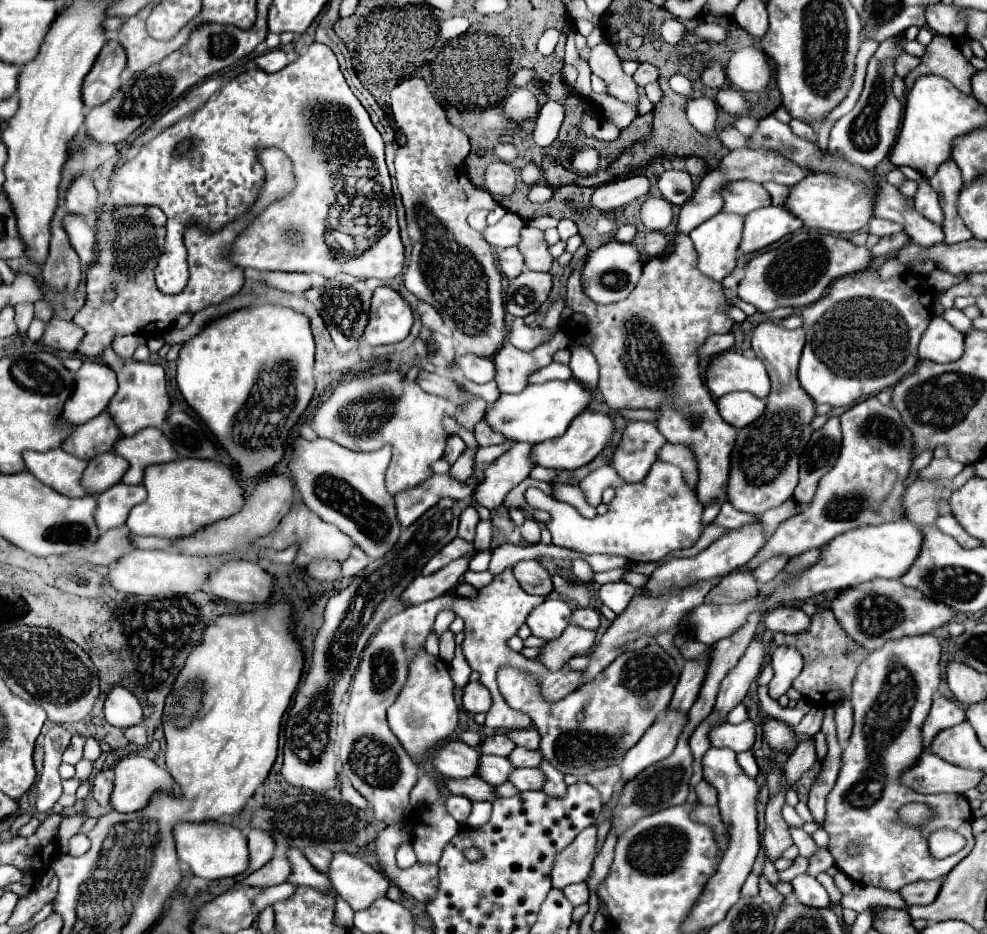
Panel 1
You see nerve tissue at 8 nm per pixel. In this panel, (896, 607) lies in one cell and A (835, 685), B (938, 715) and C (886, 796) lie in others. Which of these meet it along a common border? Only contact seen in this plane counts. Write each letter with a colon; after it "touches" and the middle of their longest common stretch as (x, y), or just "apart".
A: touches (844, 631)
B: apart
C: touches (901, 637)

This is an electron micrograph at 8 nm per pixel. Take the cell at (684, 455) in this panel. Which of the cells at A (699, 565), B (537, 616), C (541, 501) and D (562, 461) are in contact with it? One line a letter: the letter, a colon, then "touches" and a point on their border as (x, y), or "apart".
A: apart
B: apart
C: touches (680, 469)
D: apart

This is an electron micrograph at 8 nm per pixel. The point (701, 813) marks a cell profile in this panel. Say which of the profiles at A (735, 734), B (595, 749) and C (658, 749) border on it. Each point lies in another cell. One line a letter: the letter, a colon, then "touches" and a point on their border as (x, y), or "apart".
A: apart
B: apart
C: apart

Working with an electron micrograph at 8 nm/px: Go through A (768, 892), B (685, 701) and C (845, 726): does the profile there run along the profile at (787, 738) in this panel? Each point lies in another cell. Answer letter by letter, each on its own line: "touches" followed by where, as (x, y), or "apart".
A: apart
B: apart
C: apart

